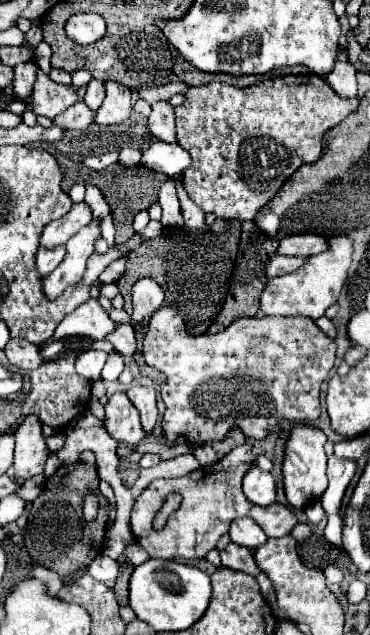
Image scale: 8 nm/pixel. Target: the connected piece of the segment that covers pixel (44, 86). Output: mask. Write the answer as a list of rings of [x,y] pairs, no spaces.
[[[39,70],[37,82],[33,88],[33,96],[31,96],[31,102],[27,104],[27,108],[37,116],[47,116],[53,120],[55,116],[65,112],[75,102],[77,102],[77,94],[75,94],[73,86],[55,84],[55,82],[51,82],[51,78],[47,74],[43,74]]]

